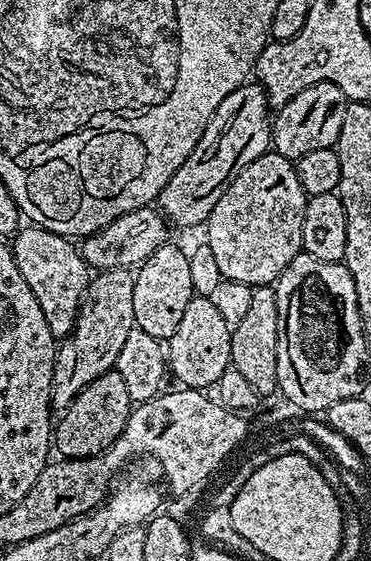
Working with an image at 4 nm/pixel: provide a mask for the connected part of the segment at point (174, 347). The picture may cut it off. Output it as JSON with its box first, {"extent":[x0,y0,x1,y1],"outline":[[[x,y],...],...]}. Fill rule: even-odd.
{"extent":[168,294,232,389],"outline":[[[195,294],[188,301],[188,309],[184,309],[184,318],[180,321],[180,329],[172,333],[168,340],[168,371],[179,379],[186,389],[210,389],[218,384],[224,373],[230,368],[232,353],[231,327],[220,309],[216,309],[213,298]]]}

